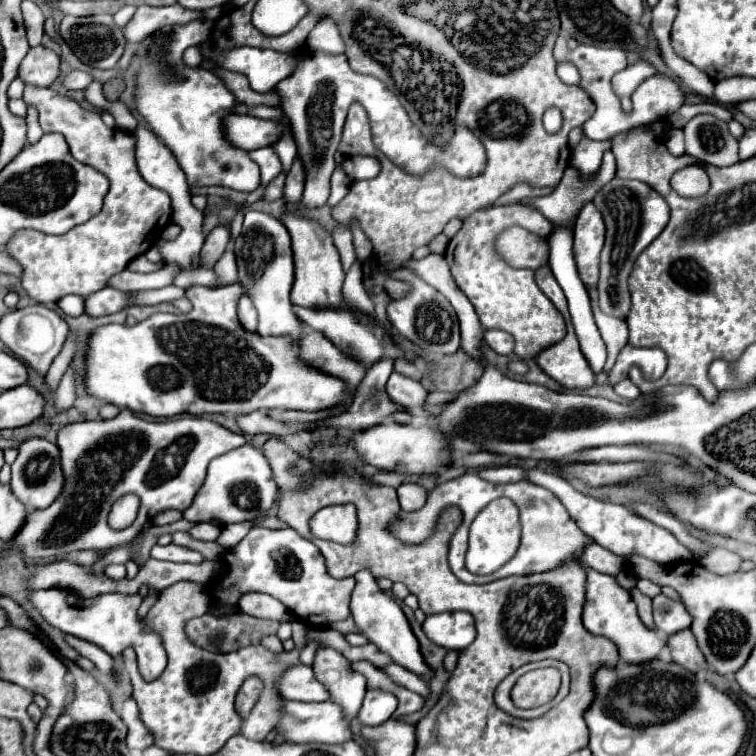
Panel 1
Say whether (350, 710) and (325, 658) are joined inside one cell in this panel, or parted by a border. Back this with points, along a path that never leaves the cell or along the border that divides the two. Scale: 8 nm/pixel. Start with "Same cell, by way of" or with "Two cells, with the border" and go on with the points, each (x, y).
Same cell, by way of (344, 680)

